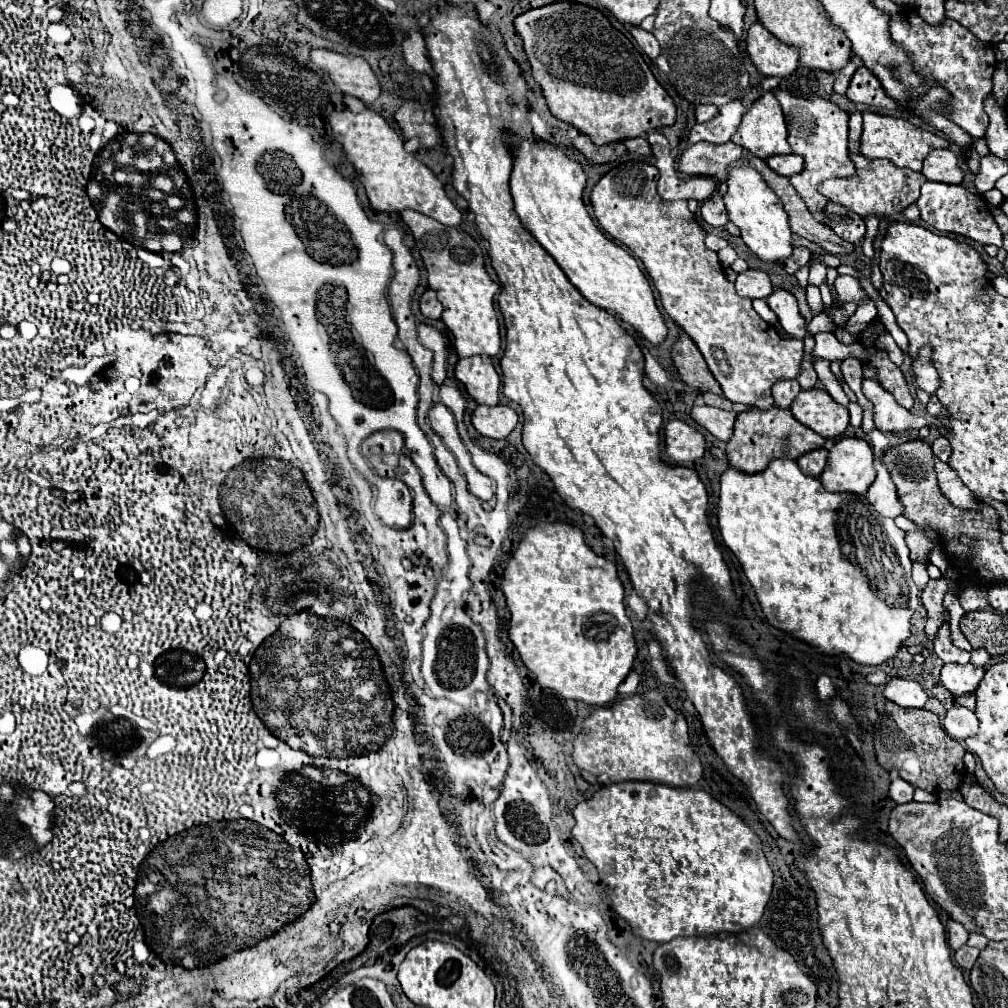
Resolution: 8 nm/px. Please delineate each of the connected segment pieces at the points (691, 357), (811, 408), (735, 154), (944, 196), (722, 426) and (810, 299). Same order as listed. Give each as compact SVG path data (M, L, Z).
M681 332L677 342L673 344L671 360L685 384L689 384L691 388L695 388L699 392L711 390L715 394L721 394L721 386L715 382L711 370L705 364L705 358L701 356L699 348L685 332Z
M809 388L809 390L801 390L799 396L795 398L795 402L791 404L791 412L793 416L805 424L807 428L819 432L823 438L837 438L839 434L845 432L845 428L849 426L849 410L845 406L839 406L827 390L823 388Z
M697 142L689 146L681 160L679 172L683 178L691 176L709 176L717 178L719 182L727 182L729 178L729 164L743 156L743 148L727 142L727 144L711 144L711 142Z
M925 182L921 186L921 196L917 200L917 206L921 210L921 220L933 226L939 232L953 232L967 236L979 244L995 244L1001 246L1003 236L999 232L997 222L993 220L989 206L983 196L969 192L963 186L953 186L953 184L939 184L939 182Z
M693 406L691 408L691 418L705 426L715 438L727 442L733 434L733 424L737 414L735 412L725 412L721 408L711 408L711 406Z
M808 285L806 287L806 299L813 315L818 315L823 312L823 302L818 287Z

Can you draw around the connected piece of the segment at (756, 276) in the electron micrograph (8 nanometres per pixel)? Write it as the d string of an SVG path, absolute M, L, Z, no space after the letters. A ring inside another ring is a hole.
M745 270L737 274L735 288L737 294L745 298L767 298L773 292L769 276L761 270Z

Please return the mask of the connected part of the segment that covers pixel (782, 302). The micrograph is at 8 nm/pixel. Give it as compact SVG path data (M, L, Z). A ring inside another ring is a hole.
M777 288L769 298L767 298L767 304L769 308L777 314L783 330L793 336L793 338L803 338L807 332L805 332L805 318L801 316L799 308L797 308L797 300L791 292L787 290L781 290Z

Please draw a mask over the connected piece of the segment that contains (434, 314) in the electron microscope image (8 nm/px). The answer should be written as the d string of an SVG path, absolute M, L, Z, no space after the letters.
M427 288L425 294L421 296L419 304L421 304L421 312L423 312L423 316L427 316L427 318L441 318L443 306L441 306L441 302L437 300L437 292L435 292L435 290Z

